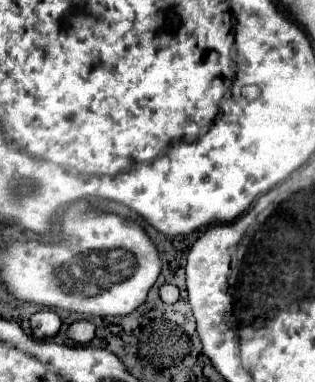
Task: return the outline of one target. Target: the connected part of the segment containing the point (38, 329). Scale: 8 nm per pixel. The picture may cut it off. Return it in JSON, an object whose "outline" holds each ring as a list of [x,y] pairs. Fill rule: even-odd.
{"outline":[[[42,310],[36,312],[30,318],[30,326],[32,326],[32,336],[36,340],[44,340],[44,338],[52,338],[58,330],[60,330],[60,316],[52,310]]]}

